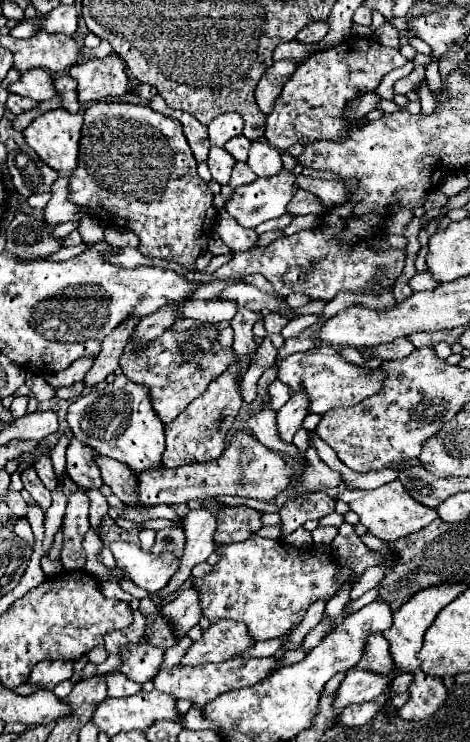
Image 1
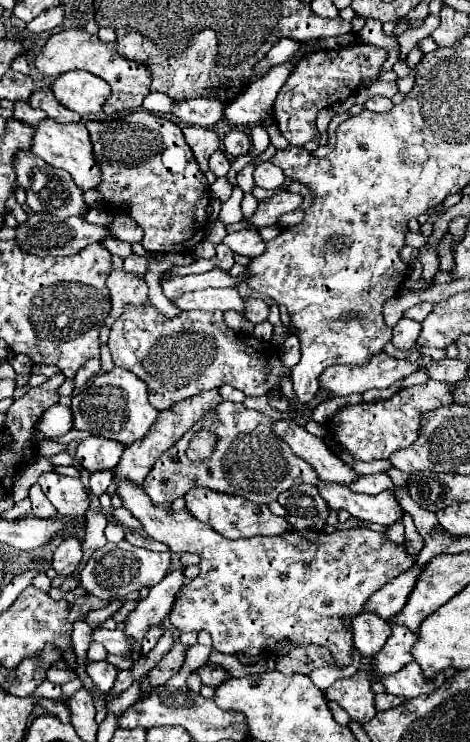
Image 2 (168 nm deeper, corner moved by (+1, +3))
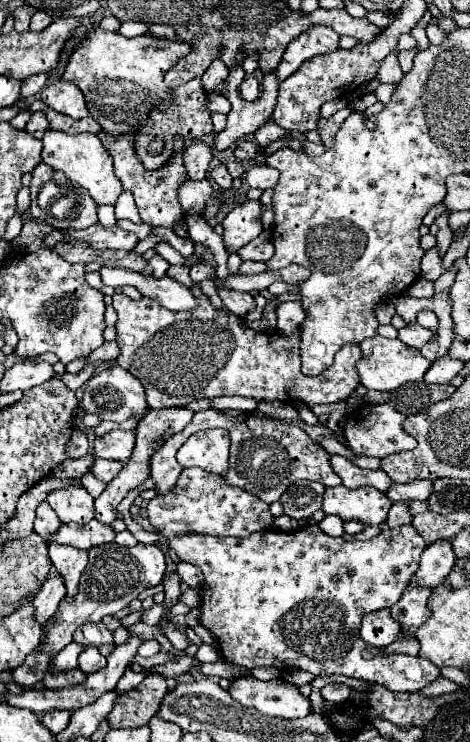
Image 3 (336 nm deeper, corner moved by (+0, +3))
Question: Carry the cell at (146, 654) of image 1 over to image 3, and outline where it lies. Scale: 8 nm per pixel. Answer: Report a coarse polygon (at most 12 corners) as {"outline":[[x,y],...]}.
{"outline":[[103,623],[81,625],[73,641],[99,647],[113,643]]}

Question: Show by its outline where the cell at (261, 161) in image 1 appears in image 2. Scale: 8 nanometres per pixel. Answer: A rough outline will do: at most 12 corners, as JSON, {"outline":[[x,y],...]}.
{"outline":[[272,161],[258,163],[254,181],[262,189],[278,189],[284,173]]}

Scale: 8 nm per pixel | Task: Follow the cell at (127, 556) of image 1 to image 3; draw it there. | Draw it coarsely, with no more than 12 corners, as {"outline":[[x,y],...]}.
{"outline":[[157,545],[89,549],[79,593],[63,597],[35,651],[55,657],[163,581]]}

